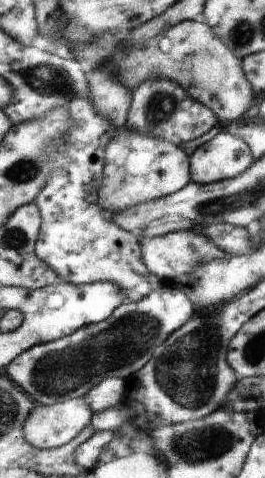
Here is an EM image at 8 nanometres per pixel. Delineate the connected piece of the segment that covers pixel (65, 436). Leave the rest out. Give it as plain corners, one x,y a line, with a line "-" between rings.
84,398
53,405
37,403
25,423
27,441
39,449
57,449
83,431
91,423
93,414

